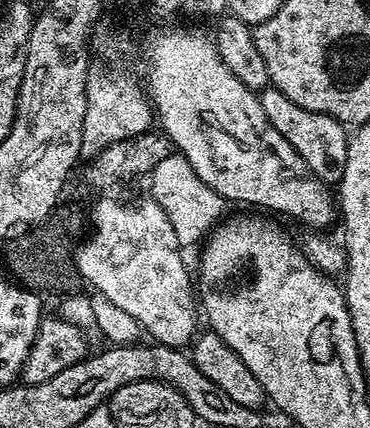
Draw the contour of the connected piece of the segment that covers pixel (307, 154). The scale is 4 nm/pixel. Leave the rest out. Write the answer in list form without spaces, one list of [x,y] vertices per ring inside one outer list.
[[[264,88],[258,91],[258,95],[261,109],[265,111],[265,116],[269,116],[269,124],[273,124],[273,128],[277,128],[277,132],[281,132],[281,136],[285,136],[285,140],[289,140],[289,144],[293,144],[297,156],[301,156],[301,160],[305,160],[307,167],[323,182],[338,184],[345,172],[347,144],[349,141],[349,134],[343,131],[346,130],[344,123],[329,117],[328,114],[309,112],[309,108],[301,108],[301,104],[293,104],[293,100],[289,100],[289,96],[285,96],[285,92],[274,88]]]

